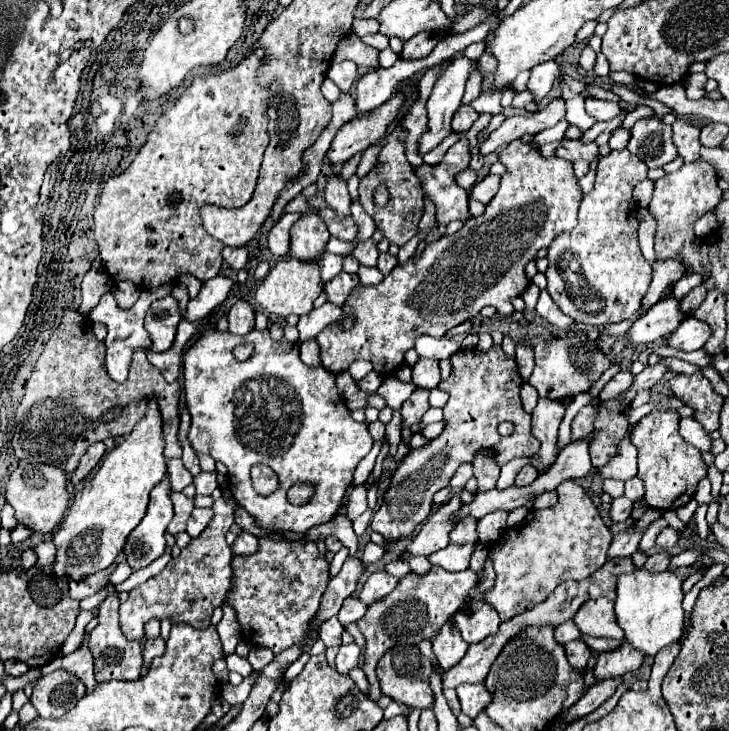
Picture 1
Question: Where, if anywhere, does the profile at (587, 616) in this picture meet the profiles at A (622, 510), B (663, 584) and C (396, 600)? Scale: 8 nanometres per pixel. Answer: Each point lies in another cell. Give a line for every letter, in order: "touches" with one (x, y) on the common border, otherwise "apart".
A: apart
B: touches (617, 621)
C: apart

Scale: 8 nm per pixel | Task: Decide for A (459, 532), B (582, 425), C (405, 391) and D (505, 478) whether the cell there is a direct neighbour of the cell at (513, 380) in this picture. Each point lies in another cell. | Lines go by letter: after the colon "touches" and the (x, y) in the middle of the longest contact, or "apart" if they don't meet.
A: apart
B: apart
C: apart
D: touches (515, 458)

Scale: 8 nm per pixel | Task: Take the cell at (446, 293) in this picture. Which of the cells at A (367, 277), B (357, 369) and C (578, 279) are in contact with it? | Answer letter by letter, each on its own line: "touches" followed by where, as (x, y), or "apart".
A: touches (371, 285)
B: touches (361, 359)
C: touches (572, 228)

